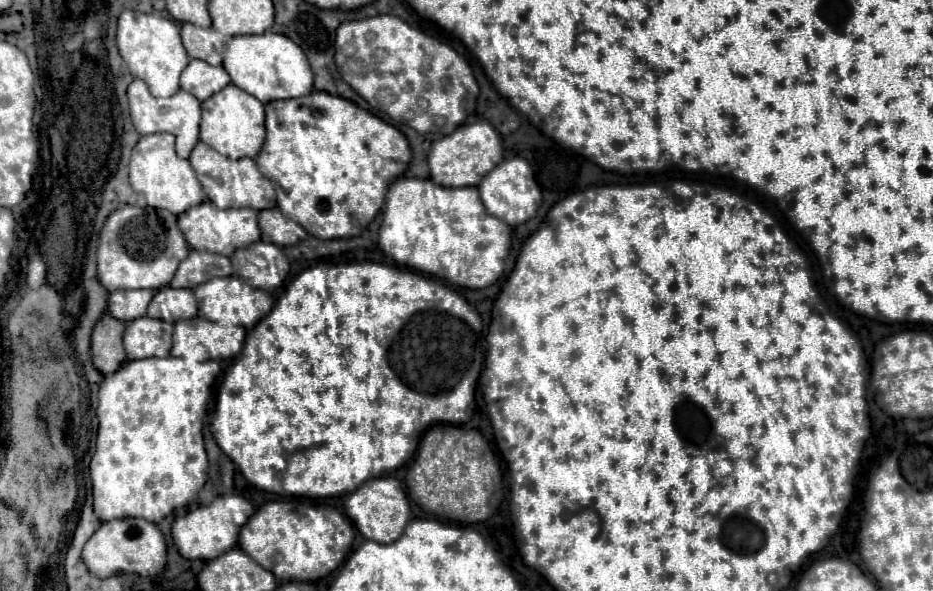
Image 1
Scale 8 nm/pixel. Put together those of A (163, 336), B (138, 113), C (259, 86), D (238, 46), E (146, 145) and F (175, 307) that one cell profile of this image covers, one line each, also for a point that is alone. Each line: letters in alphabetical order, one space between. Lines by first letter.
A
B
C D
E
F

